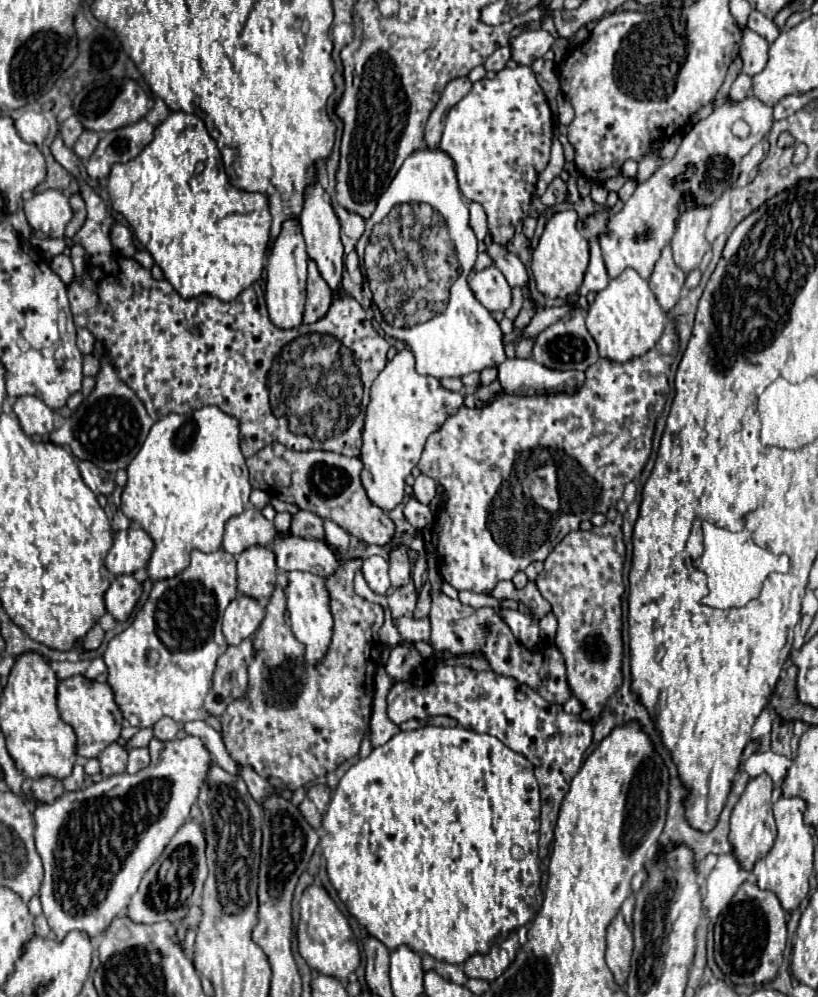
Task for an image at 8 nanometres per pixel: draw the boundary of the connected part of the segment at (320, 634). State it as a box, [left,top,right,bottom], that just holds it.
[283,572,333,664]

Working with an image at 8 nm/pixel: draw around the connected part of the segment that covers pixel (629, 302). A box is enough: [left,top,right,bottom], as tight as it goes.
[587,268,667,362]

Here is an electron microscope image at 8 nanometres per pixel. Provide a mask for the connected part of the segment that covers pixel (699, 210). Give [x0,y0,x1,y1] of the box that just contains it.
[671,198,711,274]

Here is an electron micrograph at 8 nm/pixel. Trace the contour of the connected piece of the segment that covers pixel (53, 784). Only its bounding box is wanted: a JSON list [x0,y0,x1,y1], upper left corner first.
[31,776,63,804]

